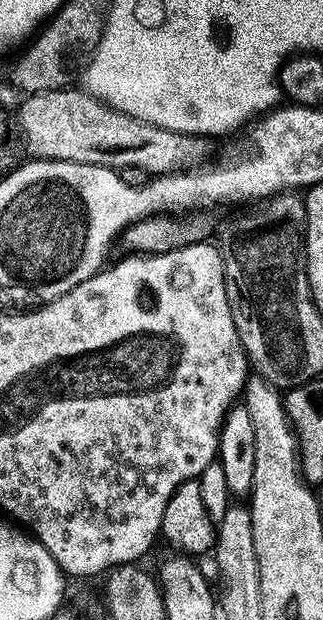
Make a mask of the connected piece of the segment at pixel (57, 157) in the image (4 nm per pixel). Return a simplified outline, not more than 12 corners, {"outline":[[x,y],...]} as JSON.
{"outline":[[89,92],[31,95],[37,161],[149,176],[211,161],[209,137],[150,126]]}

